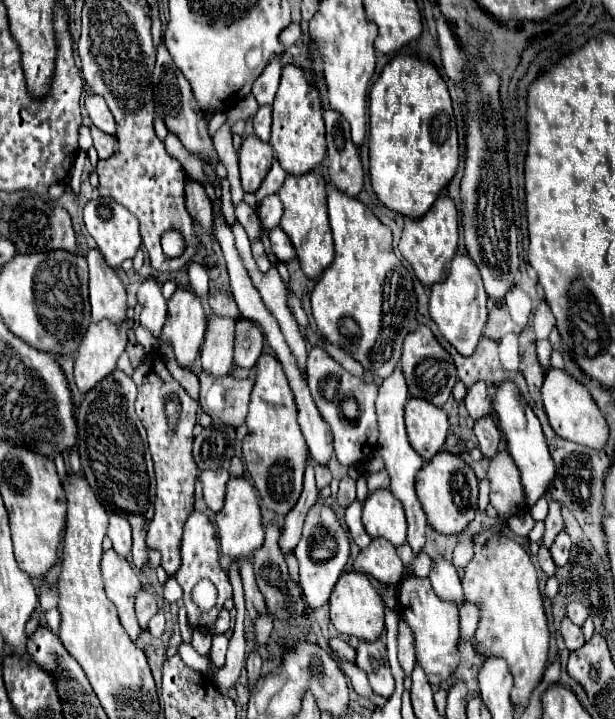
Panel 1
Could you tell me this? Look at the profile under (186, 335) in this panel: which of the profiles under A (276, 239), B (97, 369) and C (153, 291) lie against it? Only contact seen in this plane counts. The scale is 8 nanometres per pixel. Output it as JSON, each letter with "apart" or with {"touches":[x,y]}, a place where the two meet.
{"A":"apart","B":"apart","C":{"touches":[164,320]}}

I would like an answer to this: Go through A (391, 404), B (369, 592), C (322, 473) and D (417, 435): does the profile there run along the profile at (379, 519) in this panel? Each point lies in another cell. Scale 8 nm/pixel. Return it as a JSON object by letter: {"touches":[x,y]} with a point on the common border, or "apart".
{"A":{"touches":[403,510]},"B":"apart","C":"apart","D":"apart"}

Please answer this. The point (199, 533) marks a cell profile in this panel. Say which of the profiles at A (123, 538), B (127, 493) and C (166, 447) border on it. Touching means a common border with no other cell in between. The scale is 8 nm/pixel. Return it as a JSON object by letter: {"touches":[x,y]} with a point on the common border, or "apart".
{"A":"apart","B":"apart","C":{"touches":[180,542]}}

